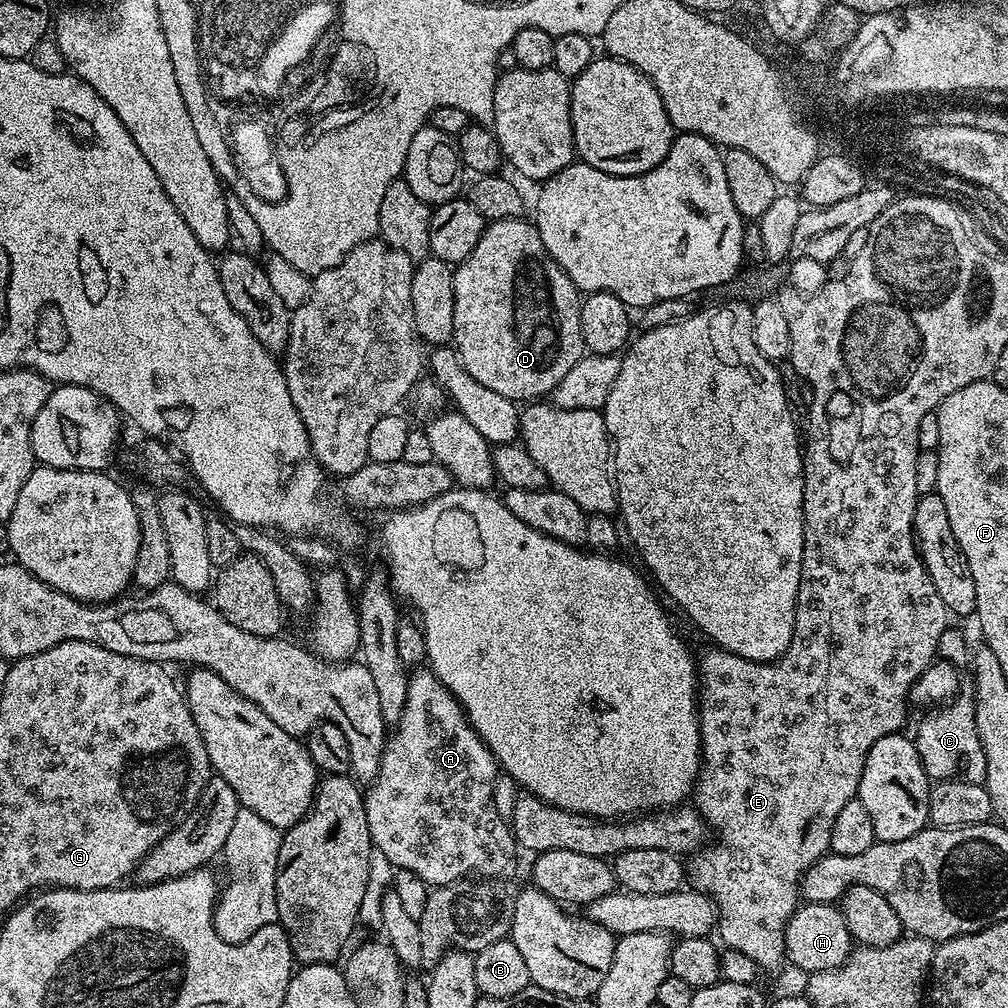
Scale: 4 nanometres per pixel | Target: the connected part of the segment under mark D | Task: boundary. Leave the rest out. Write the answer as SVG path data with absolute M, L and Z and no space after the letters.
M527 219L493 220L478 238L478 246L470 250L470 258L455 265L454 334L452 335L460 364L486 390L502 394L517 402L536 402L547 397L566 378L566 373L585 355L580 306L582 293L550 258L535 223Z

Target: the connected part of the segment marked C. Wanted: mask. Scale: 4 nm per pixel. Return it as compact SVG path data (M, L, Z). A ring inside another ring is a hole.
M971 687L959 689L954 699L947 706L937 707L928 712L929 716L920 724L914 735L914 743L920 755L920 765L929 781L955 780L963 768L968 768L966 778L971 784L984 784L986 778L986 754L978 738L976 725L976 702Z

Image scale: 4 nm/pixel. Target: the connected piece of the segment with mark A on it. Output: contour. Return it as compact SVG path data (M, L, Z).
M416 670L408 677L408 689L406 690L406 710L402 710L402 718L391 729L390 735L384 742L384 753L378 774L367 785L364 792L364 809L366 810L366 822L370 826L370 838L372 847L377 853L380 852L393 864L393 869L402 872L413 872L422 878L429 886L439 886L442 884L455 884L467 872L472 872L475 868L488 868L487 875L492 878L507 877L507 872L516 864L516 852L518 845L512 837L512 829L509 821L503 820L494 810L494 786L498 775L498 765L494 754L480 740L471 724L468 723L468 715L465 714L463 706L456 701L454 694L446 690L444 683L430 670Z

